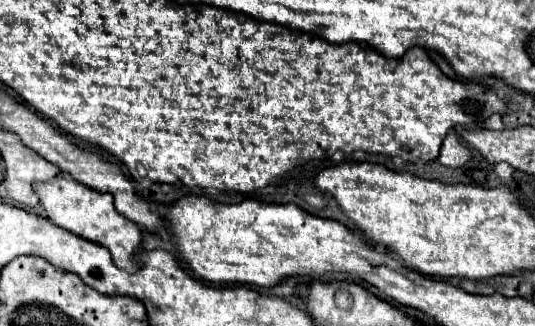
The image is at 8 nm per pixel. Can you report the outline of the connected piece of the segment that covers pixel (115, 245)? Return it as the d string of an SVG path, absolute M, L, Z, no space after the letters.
M58 173L48 183L36 183L34 189L40 197L40 205L44 207L46 217L54 225L58 225L70 233L76 233L88 241L104 245L112 253L112 259L118 267L122 267L124 271L136 271L132 253L140 245L142 231L134 221L126 219L124 215L120 215L116 211L112 195L102 193L102 191L92 191L92 187L84 187L82 183L76 183L76 179L72 179L72 175L68 175L68 173Z

